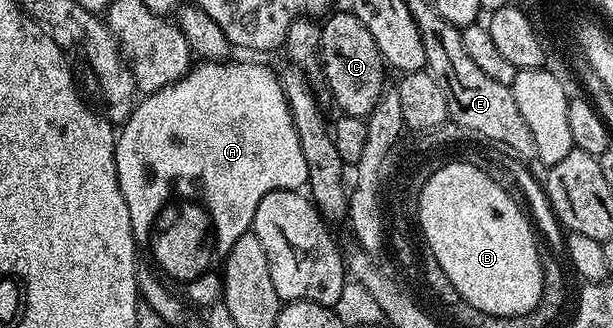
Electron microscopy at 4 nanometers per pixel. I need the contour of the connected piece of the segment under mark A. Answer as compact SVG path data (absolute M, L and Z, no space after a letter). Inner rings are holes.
M199 61L191 65L190 71L180 80L160 88L156 92L145 95L135 105L127 122L121 123L116 134L114 155L116 156L116 172L120 180L120 192L124 192L124 204L128 204L128 216L132 220L134 244L139 251L146 253L145 261L167 283L182 286L181 297L187 303L195 302L198 306L209 308L222 296L222 268L228 252L240 236L244 236L254 225L256 208L264 196L273 190L301 191L308 180L308 164L304 160L304 151L300 148L300 138L296 136L296 124L292 124L292 112L284 96L282 79L277 73L273 74L266 66L258 62L220 62Z

